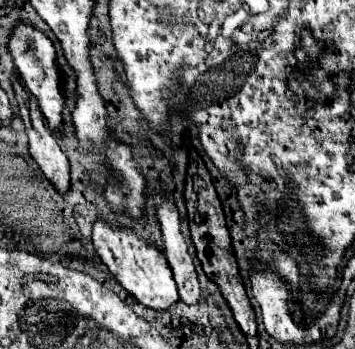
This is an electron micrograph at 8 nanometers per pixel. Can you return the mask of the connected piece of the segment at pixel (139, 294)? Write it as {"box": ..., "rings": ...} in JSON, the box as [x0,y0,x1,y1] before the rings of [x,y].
{"box":[92,218,178,310],"rings":[[[98,218],[94,224],[92,242],[94,242],[98,256],[108,266],[108,270],[140,304],[154,308],[154,310],[166,310],[174,302],[178,302],[178,290],[176,290],[176,282],[172,278],[168,260],[166,260],[164,252],[158,250],[154,244],[138,238],[130,228],[112,226],[112,224],[104,222],[102,218]]]}

